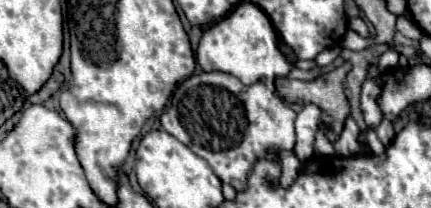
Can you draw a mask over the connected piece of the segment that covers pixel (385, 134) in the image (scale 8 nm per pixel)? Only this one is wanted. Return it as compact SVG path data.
M382 118L382 122L376 128L376 132L378 132L378 138L382 140L384 146L388 146L392 142L392 138L394 138L394 126L392 126L392 122L388 118Z

